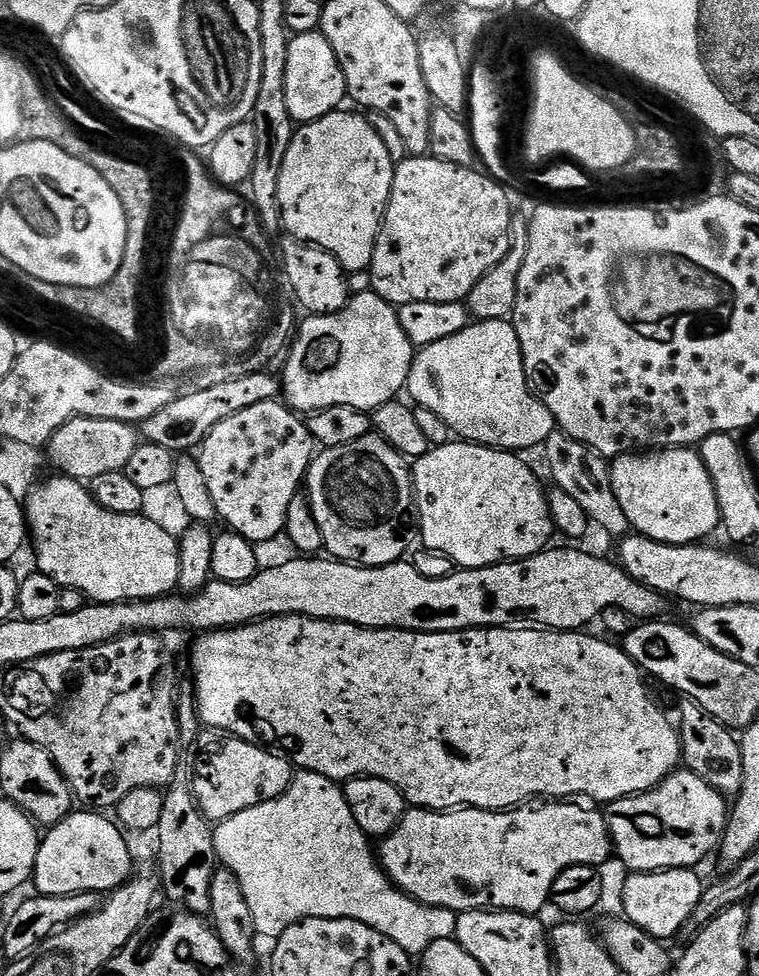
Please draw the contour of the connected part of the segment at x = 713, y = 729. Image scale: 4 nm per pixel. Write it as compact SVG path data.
M685 699L683 703L680 720L678 719L683 767L698 774L702 782L716 788L725 798L734 798L742 790L742 754L739 739L734 735L733 729L717 722L709 712L703 712L693 700Z

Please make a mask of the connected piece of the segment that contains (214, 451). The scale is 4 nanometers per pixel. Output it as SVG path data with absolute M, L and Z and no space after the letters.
M279 399L258 402L258 406L250 406L234 414L234 418L226 418L226 422L218 422L198 449L202 475L206 477L210 498L214 498L217 517L221 521L224 519L231 531L249 540L253 546L261 546L276 535L279 537L286 522L286 509L301 491L312 467L312 448L314 441L307 423Z

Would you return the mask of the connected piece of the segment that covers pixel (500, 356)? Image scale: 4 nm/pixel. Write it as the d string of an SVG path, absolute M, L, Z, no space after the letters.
M502 320L479 321L478 326L464 328L457 336L442 338L442 342L419 349L412 357L406 392L412 395L413 405L434 410L434 414L438 414L438 418L442 418L461 441L485 444L487 448L514 453L519 453L520 448L539 449L554 430L550 410L530 391L520 359L518 338Z

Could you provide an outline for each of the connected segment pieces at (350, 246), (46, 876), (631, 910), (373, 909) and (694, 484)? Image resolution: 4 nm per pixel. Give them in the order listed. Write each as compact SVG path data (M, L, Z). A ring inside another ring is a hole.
M344 111L331 112L293 131L290 150L286 150L286 162L282 162L282 174L278 178L280 222L291 239L326 250L344 267L345 273L367 273L372 266L380 225L384 223L384 212L388 209L392 189L388 172L394 162L386 154L386 143L375 132L371 119L359 111Z
M76 810L43 835L32 879L39 895L76 896L82 892L106 894L120 888L133 877L128 838L115 821L103 816L103 813L94 810Z
M667 868L664 872L633 872L624 884L620 900L624 903L623 915L634 926L661 942L679 937L682 926L694 914L705 885L700 884L697 873L690 868Z
M297 771L290 786L278 798L250 806L230 818L219 821L212 833L217 861L232 871L232 877L242 886L250 914L254 917L257 937L278 938L290 926L303 920L353 920L378 930L390 942L402 946L409 957L419 957L434 942L453 939L456 935L457 913L448 908L430 908L406 895L391 883L380 867L370 838L354 822L354 813L344 797L343 787L322 774Z
M691 447L640 450L611 461L614 498L639 535L663 544L700 544L721 527L714 484L699 451Z

